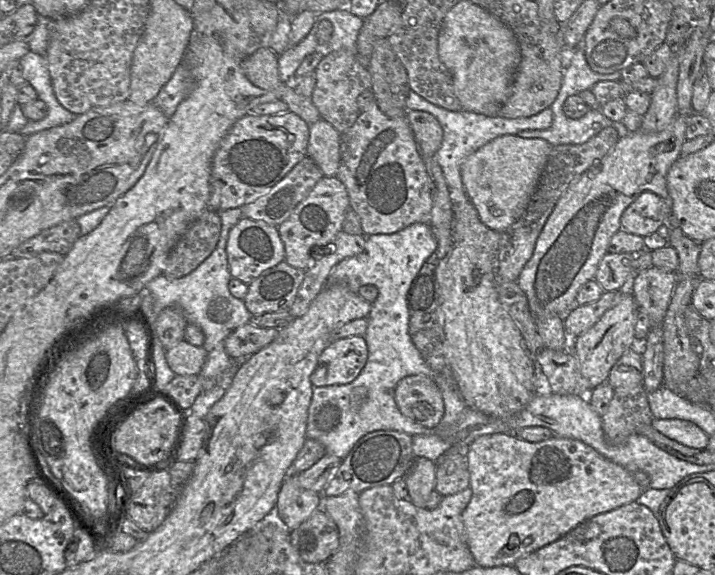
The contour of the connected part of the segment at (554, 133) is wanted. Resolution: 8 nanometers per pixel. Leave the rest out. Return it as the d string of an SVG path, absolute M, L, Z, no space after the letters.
M589 109L584 116L571 119L560 112L553 113L553 122L546 130L524 130L517 134L523 138L543 139L551 145L583 144L606 127L614 128L619 138L630 132L622 122L613 121L604 116L600 110Z

